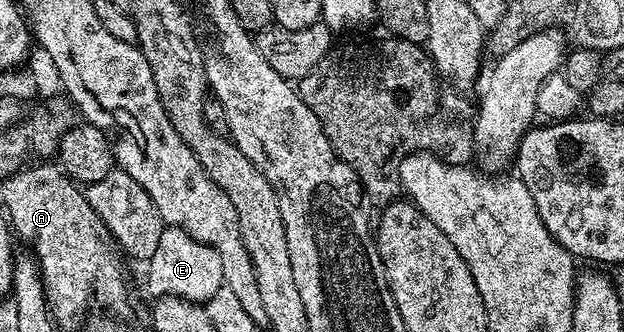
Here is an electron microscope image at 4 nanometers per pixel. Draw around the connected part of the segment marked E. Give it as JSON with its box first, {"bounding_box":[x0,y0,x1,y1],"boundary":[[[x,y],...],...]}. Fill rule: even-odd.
{"bounding_box":[149,227,225,303],"boundary":[[[172,227],[162,228],[159,247],[149,257],[149,293],[153,299],[179,297],[182,301],[200,303],[211,299],[222,289],[225,280],[220,253],[193,240],[187,233]]]}

